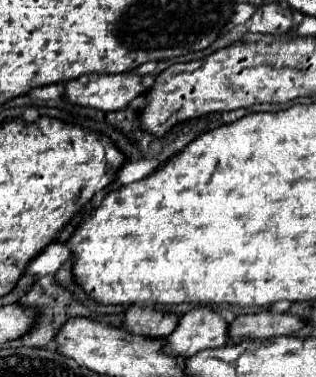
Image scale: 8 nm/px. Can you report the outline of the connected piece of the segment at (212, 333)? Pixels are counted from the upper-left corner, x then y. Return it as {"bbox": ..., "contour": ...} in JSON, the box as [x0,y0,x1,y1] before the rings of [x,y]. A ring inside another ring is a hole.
{"bbox":[162,307,226,357],"contour":[[[196,307],[178,319],[176,329],[162,347],[168,355],[190,357],[204,349],[226,345],[226,321],[212,307]]]}

